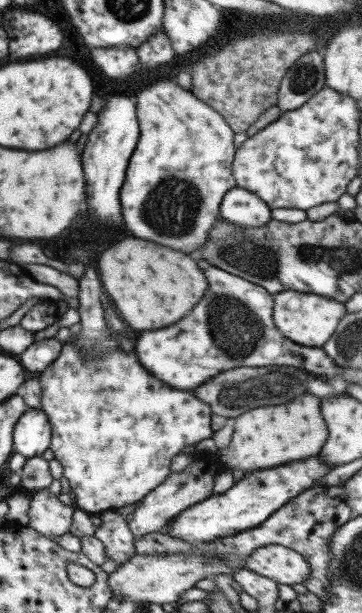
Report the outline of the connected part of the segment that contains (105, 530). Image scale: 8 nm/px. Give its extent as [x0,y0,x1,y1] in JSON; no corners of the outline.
[92,509,135,566]

